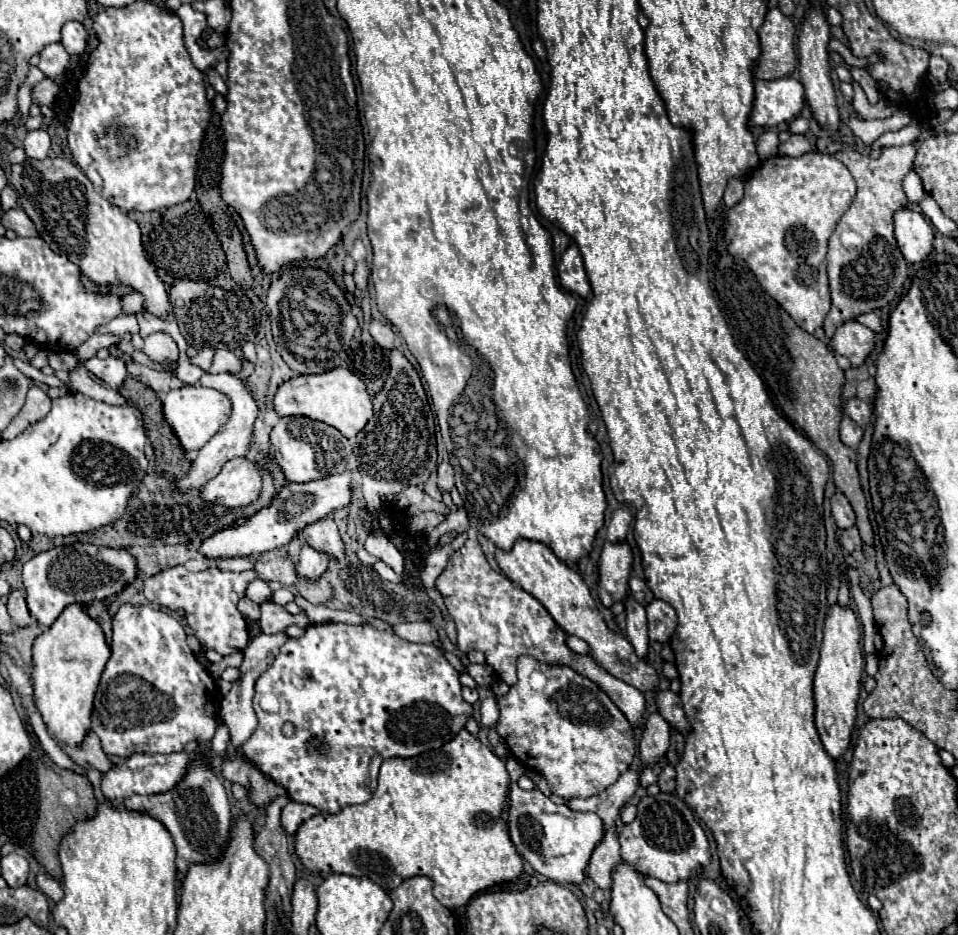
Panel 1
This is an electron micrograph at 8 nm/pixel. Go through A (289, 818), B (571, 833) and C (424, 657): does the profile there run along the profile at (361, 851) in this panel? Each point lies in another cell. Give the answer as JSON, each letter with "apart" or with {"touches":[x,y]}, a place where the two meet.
{"A":{"touches":[304,821]},"B":{"touches":[507,818]},"C":{"touches":[380,767]}}

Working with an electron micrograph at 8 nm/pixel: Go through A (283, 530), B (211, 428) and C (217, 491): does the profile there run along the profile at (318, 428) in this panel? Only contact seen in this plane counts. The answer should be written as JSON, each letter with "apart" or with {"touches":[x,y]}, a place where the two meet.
{"A":{"touches":[316,479]},"B":"apart","C":"apart"}

